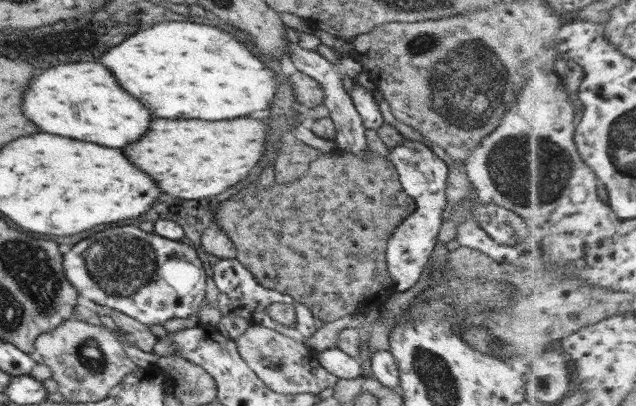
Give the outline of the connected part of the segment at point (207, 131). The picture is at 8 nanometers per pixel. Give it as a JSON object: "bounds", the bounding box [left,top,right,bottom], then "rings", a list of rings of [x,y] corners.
{"bounds":[124,118,268,200],"rings":[[[158,118],[140,142],[124,148],[124,154],[138,168],[146,170],[164,194],[200,200],[226,192],[230,186],[246,180],[248,172],[266,156],[266,138],[268,126],[254,118],[236,118],[234,122]]]}

